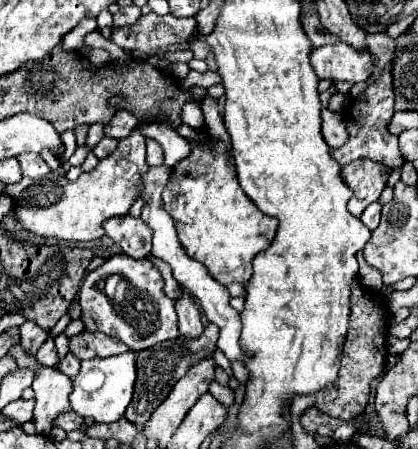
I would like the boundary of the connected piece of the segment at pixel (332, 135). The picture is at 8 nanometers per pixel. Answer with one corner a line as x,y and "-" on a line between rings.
322,109
322,135
328,141
328,147
332,147
332,149
344,145
348,141
344,117
330,109

